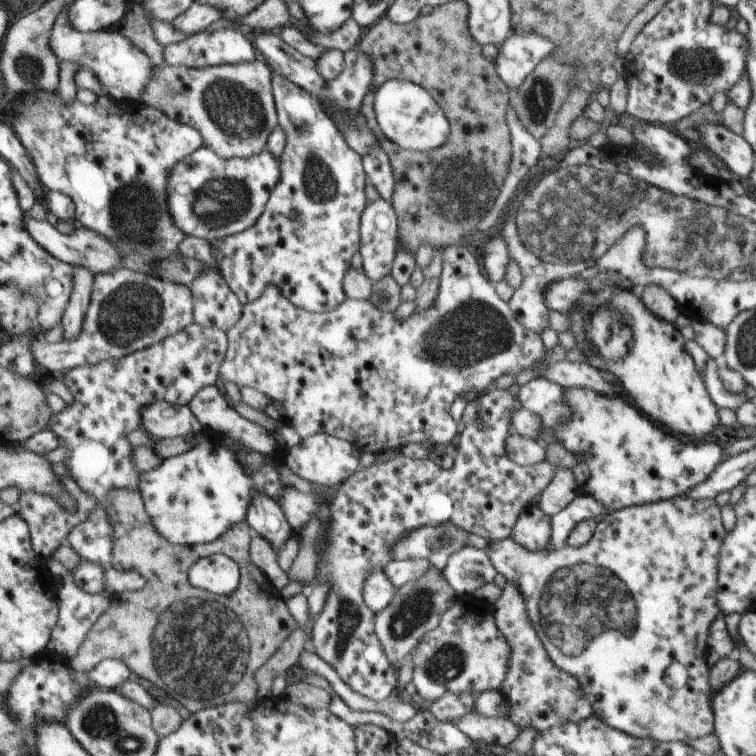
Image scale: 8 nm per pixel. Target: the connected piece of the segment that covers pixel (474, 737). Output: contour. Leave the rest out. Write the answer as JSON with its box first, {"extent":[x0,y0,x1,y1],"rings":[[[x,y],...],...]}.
{"extent":[455,713,520,748],"rings":[[[475,713],[464,714],[455,723],[471,742],[481,742],[485,746],[505,748],[518,735],[520,728],[507,717],[482,717]]]}

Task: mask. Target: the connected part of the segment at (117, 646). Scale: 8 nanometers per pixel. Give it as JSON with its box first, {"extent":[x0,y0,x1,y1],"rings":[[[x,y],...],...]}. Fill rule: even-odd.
{"extent":[73,489,300,714],"rings":[[[113,489],[104,500],[104,509],[114,528],[112,566],[119,571],[136,570],[147,581],[141,589],[113,595],[111,606],[93,625],[73,659],[74,670],[88,673],[105,659],[125,661],[134,677],[145,678],[164,691],[169,686],[167,695],[178,701],[190,714],[233,701],[249,705],[259,700],[260,688],[256,681],[258,670],[279,650],[281,642],[285,642],[300,626],[289,612],[279,590],[252,562],[250,548],[254,531],[248,521],[236,524],[231,531],[212,543],[189,546],[173,544],[155,530],[140,489]],[[217,553],[230,556],[241,568],[241,584],[233,594],[214,594],[203,588],[193,587],[190,581],[191,567],[203,557]]]}

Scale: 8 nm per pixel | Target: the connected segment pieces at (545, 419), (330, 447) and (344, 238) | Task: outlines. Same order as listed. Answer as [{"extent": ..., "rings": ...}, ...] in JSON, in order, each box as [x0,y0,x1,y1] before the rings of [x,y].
[{"extent":[515,377,570,446],"rings":[[[538,377],[521,385],[515,396],[519,407],[540,416],[542,428],[535,440],[541,446],[557,441],[554,438],[554,426],[570,417],[570,408],[564,402],[563,392],[561,385]]]},{"extent":[282,433,359,490],"rings":[[[325,433],[305,437],[298,445],[284,451],[282,457],[293,473],[313,484],[326,485],[330,490],[348,479],[355,470],[359,470],[357,458],[359,452],[353,446],[349,446],[348,442],[343,442],[340,438],[331,438],[331,435]]]},{"extent":[214,70,366,313],"rings":[[[273,70],[273,74],[272,81],[274,86],[274,96],[276,98],[277,122],[279,122],[280,129],[286,134],[286,149],[283,153],[282,160],[280,161],[281,180],[272,192],[268,206],[266,207],[264,214],[260,216],[260,219],[257,220],[251,228],[228,236],[218,242],[218,249],[216,250],[214,257],[217,259],[219,272],[225,277],[225,280],[233,289],[233,292],[240,298],[241,302],[245,304],[255,302],[264,295],[264,292],[268,287],[276,286],[277,288],[280,288],[280,291],[289,300],[292,300],[293,304],[296,304],[299,308],[304,308],[312,313],[326,313],[332,311],[335,307],[344,302],[343,274],[347,274],[347,270],[349,270],[349,260],[351,260],[351,256],[357,252],[357,248],[360,248],[360,219],[362,212],[366,207],[365,194],[363,194],[363,188],[365,188],[365,174],[363,174],[363,170],[361,170],[362,158],[359,158],[359,156],[355,154],[355,151],[348,144],[345,144],[344,137],[339,129],[333,124],[331,118],[324,113],[320,102],[316,97],[312,96],[312,93],[301,88],[301,85],[295,84],[292,80],[289,80],[279,71]]]}]

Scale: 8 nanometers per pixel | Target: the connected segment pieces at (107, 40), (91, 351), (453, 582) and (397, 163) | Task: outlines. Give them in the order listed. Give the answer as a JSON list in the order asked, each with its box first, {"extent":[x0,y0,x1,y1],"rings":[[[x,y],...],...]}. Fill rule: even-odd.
[{"extent":[50,5,153,101],"rings":[[[68,5],[58,14],[54,29],[50,38],[53,52],[61,61],[73,61],[79,63],[82,68],[90,68],[104,84],[107,96],[117,101],[139,101],[143,91],[152,77],[153,62],[150,56],[137,48],[119,30],[108,32],[84,33],[78,31],[73,25]]]},{"extent":[30,268,196,377],"rings":[[[127,268],[96,274],[88,316],[85,319],[84,331],[79,335],[79,338],[49,343],[39,337],[30,342],[30,349],[37,365],[47,370],[52,377],[65,374],[75,367],[92,367],[105,361],[121,360],[127,355],[142,351],[155,343],[160,343],[168,337],[176,335],[178,332],[184,331],[187,327],[191,327],[196,322],[195,306],[196,298],[192,288],[187,285],[180,285],[175,281]]]},{"extent":[441,545,498,596],"rings":[[[469,545],[454,552],[441,572],[457,594],[470,596],[481,585],[491,583],[498,573],[485,551]]]},{"extent":[357,1,513,254],"rings":[[[449,1],[448,3],[440,4],[439,7],[434,7],[432,12],[424,17],[417,17],[411,23],[397,24],[394,21],[390,21],[386,17],[379,19],[377,24],[374,24],[371,28],[362,30],[362,38],[357,44],[358,47],[366,49],[367,56],[372,62],[373,82],[371,88],[367,91],[367,94],[363,97],[362,105],[358,112],[365,118],[365,124],[369,130],[377,137],[379,148],[387,155],[390,167],[392,168],[392,175],[395,181],[394,191],[392,192],[389,200],[392,209],[394,210],[397,224],[398,233],[401,237],[402,245],[404,249],[411,251],[413,254],[419,248],[421,243],[429,243],[433,248],[445,248],[447,245],[456,244],[462,240],[466,240],[473,244],[479,244],[480,237],[485,232],[494,226],[497,220],[485,220],[485,216],[489,216],[489,212],[493,212],[493,204],[497,204],[497,196],[501,196],[501,188],[505,188],[505,180],[509,180],[509,168],[513,168],[513,148],[511,148],[511,132],[509,132],[509,124],[507,124],[507,110],[509,110],[509,99],[512,98],[513,90],[500,79],[500,75],[496,72],[496,65],[494,63],[487,62],[482,55],[482,47],[475,40],[475,38],[468,31],[467,25],[468,18],[468,5],[465,1]],[[393,78],[400,78],[402,81],[410,81],[414,85],[418,85],[429,93],[433,101],[439,106],[443,115],[449,124],[449,136],[447,140],[437,146],[437,148],[431,148],[427,151],[410,151],[402,149],[395,143],[391,142],[381,132],[379,125],[377,124],[375,113],[373,112],[373,101],[375,91],[386,81]]]}]

